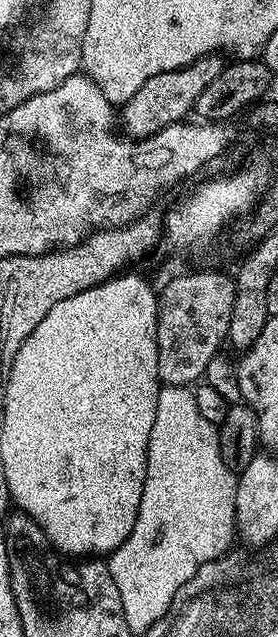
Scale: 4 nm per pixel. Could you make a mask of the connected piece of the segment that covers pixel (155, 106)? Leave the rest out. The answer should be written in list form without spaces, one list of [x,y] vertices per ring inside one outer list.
[[[211,55],[199,57],[191,65],[186,65],[182,69],[152,75],[146,80],[144,87],[140,87],[140,91],[136,91],[129,97],[125,105],[121,106],[121,128],[123,125],[127,129],[125,132],[131,138],[141,139],[151,137],[153,133],[158,133],[169,125],[179,124],[185,118],[182,116],[193,110],[196,99],[200,99],[200,91],[204,91],[204,87],[208,87],[208,83],[212,83],[212,79],[216,79],[216,75],[220,75],[223,64],[221,56]]]

